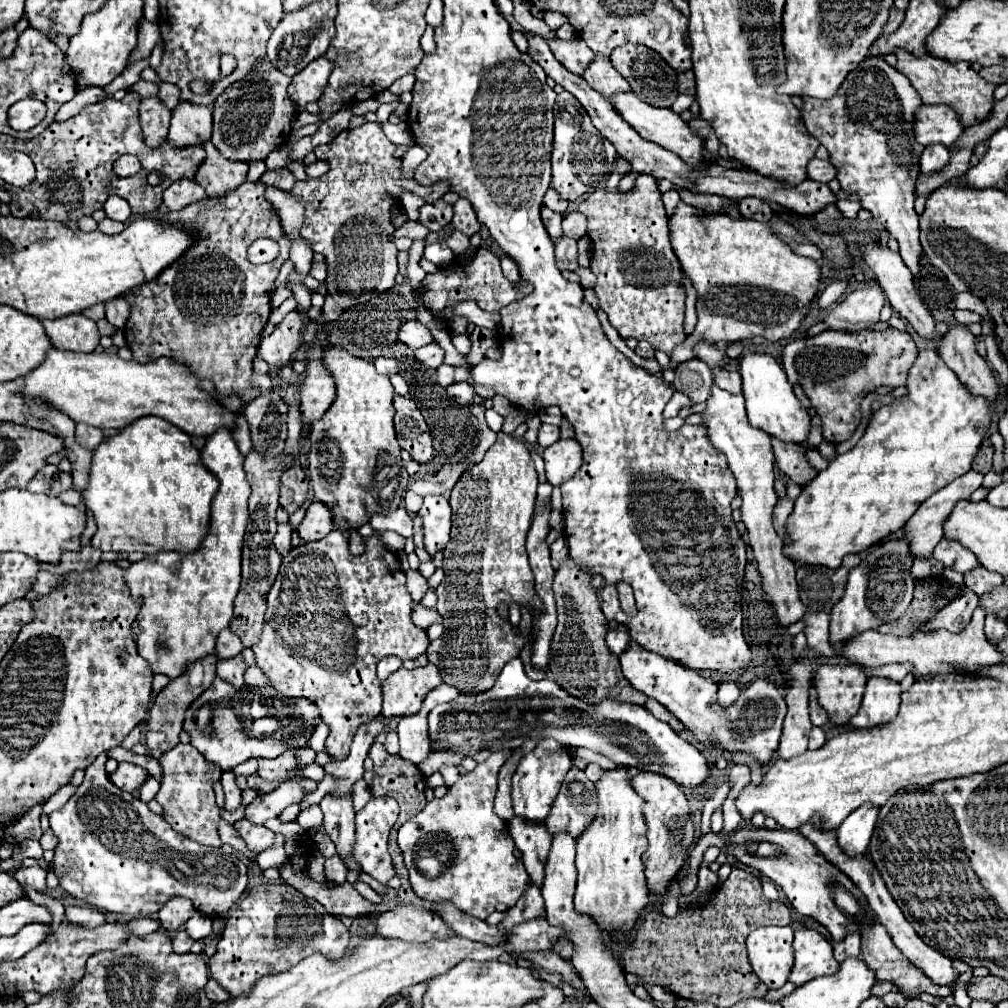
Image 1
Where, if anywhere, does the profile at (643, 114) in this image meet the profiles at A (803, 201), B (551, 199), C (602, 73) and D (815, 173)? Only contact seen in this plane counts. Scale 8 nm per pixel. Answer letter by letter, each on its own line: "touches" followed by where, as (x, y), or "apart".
A: touches (648, 139)
B: apart
C: touches (620, 91)
D: apart

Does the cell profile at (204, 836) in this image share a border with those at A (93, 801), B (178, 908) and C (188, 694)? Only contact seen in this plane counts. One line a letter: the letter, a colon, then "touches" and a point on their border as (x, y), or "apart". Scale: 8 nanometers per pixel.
A: touches (187, 836)
B: apart
C: touches (171, 748)

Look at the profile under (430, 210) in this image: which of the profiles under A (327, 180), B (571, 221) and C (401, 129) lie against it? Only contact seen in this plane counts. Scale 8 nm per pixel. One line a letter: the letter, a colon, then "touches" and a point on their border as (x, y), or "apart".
A: touches (433, 201)
B: apart
C: apart

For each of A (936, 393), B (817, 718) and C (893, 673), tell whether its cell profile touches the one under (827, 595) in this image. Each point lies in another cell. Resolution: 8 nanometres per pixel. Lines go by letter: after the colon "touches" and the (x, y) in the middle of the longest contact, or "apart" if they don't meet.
A: touches (829, 566)
B: apart
C: apart

